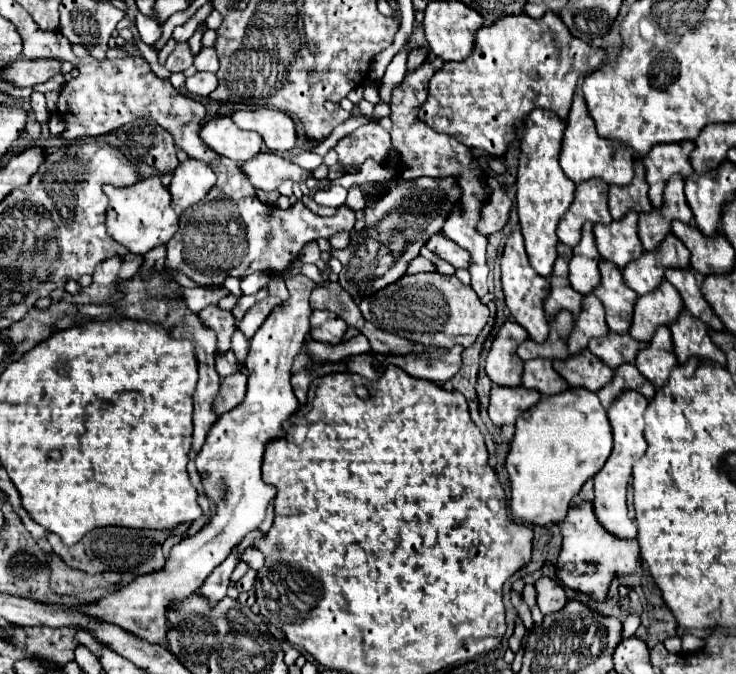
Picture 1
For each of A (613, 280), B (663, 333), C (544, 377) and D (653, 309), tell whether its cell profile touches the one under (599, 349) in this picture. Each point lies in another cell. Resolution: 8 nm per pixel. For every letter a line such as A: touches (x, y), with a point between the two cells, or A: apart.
A: touches (619, 333)
B: touches (639, 350)
C: apart
D: touches (637, 339)

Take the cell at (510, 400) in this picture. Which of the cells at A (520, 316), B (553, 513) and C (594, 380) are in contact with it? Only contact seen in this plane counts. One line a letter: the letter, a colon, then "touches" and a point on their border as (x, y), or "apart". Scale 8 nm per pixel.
A: apart
B: touches (527, 409)
C: apart

